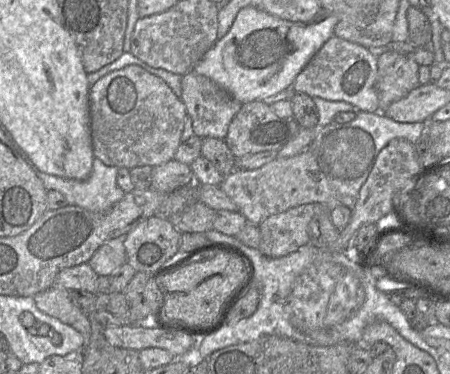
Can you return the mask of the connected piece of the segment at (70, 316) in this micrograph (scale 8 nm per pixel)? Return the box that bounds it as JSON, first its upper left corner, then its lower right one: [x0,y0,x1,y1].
[33,286,91,348]

